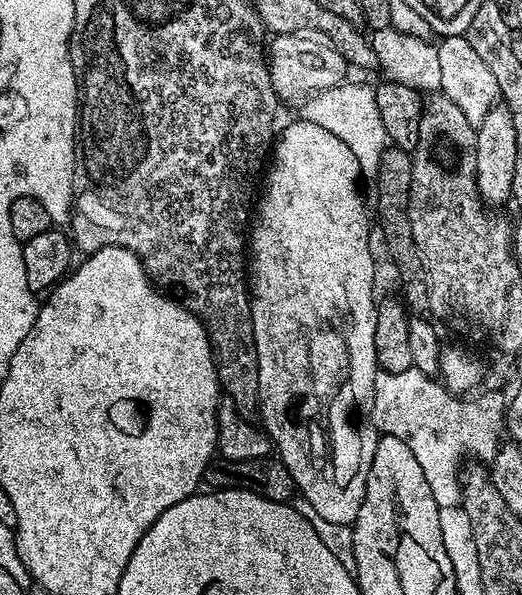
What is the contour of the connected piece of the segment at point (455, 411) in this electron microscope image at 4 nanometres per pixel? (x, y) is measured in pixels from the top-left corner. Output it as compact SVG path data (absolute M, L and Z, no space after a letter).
M414 370L376 371L371 421L382 435L401 438L401 442L405 442L405 446L413 450L413 458L417 458L421 474L425 474L425 482L429 482L429 490L433 490L433 498L439 509L458 505L463 499L459 459L468 452L476 461L489 462L499 449L501 443L499 435L504 435L505 432L505 396L503 392L495 391L484 391L482 395L476 400L467 400L471 398L449 392L438 379Z

